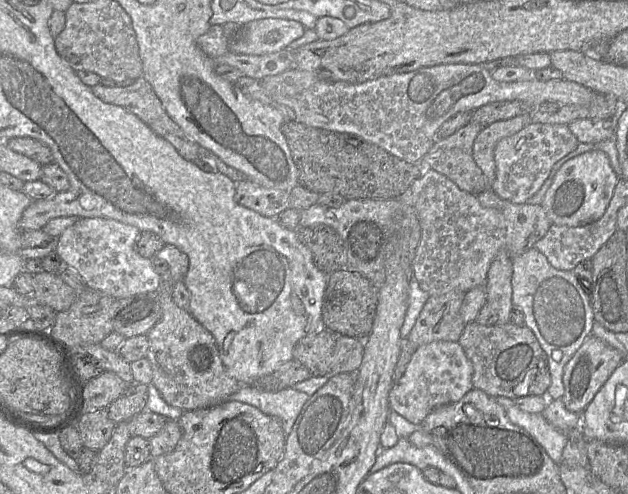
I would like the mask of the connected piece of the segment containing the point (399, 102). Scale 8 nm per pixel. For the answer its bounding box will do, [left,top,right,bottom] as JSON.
[259,63,599,164]

